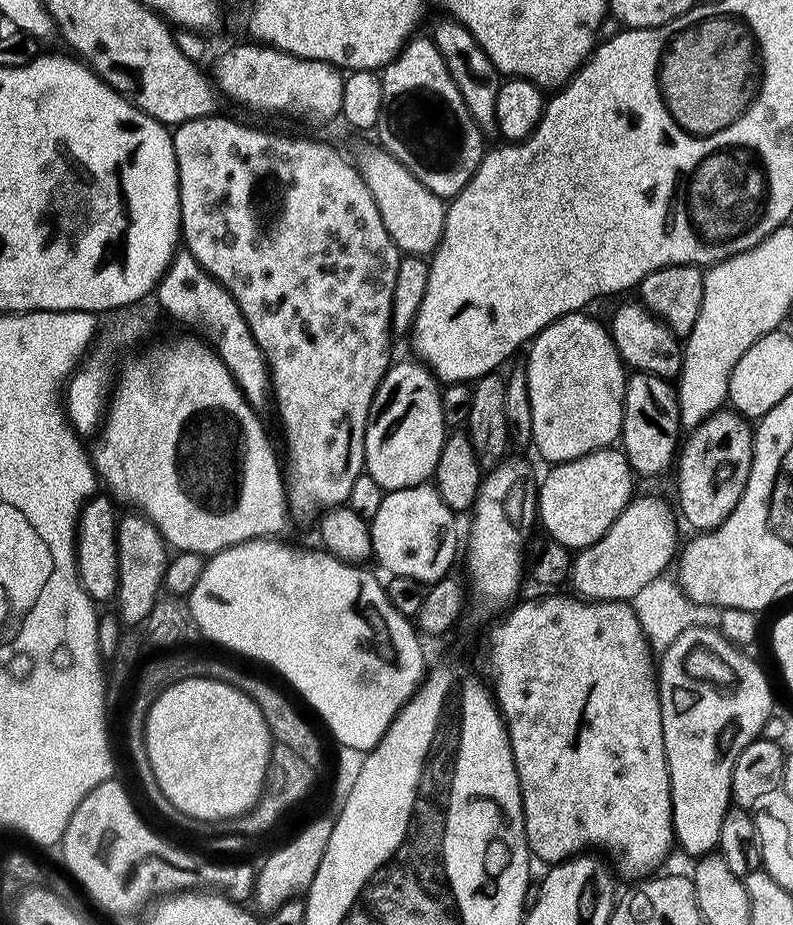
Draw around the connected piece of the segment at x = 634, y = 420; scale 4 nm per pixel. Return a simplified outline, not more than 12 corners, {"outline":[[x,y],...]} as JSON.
{"outline":[[625,379],[620,440],[637,477],[673,467],[682,409],[667,379]]}

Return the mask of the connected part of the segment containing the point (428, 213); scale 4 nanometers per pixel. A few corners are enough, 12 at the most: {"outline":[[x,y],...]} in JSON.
{"outline":[[381,145],[354,163],[405,255],[440,244],[447,207]]}

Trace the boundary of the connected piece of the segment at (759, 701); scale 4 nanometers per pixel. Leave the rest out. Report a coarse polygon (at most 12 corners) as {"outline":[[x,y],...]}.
{"outline":[[720,630],[658,660],[672,835],[717,851],[734,762],[774,715]]}

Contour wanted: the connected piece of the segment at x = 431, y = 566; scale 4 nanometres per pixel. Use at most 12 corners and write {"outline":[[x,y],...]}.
{"outline":[[427,483],[385,492],[375,563],[436,584],[457,563],[456,519]]}

